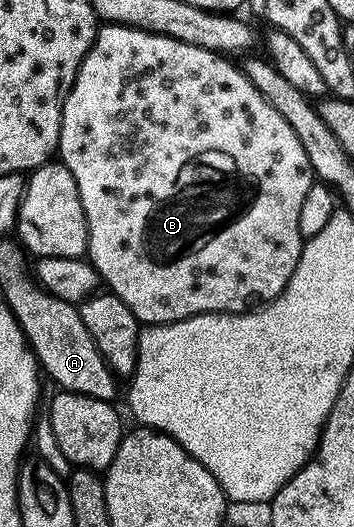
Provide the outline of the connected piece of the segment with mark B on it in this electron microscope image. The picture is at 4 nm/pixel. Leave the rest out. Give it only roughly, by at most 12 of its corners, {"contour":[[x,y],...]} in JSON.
{"contour":[[105,24],[59,160],[138,325],[287,290],[315,173],[232,59]]}

